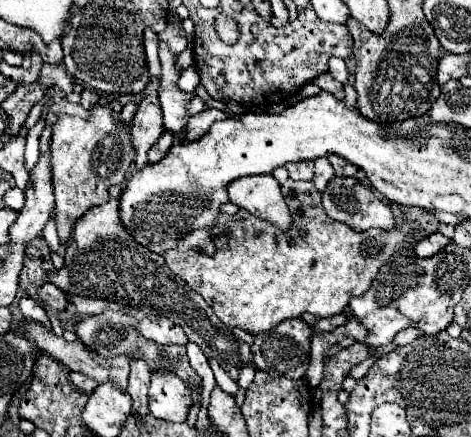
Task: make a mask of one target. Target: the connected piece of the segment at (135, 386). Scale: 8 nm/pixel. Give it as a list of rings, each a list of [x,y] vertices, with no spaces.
[[[134,359],[130,363],[130,383],[126,393],[132,397],[132,415],[142,419],[148,415],[148,385],[150,385],[150,371],[146,361]]]

